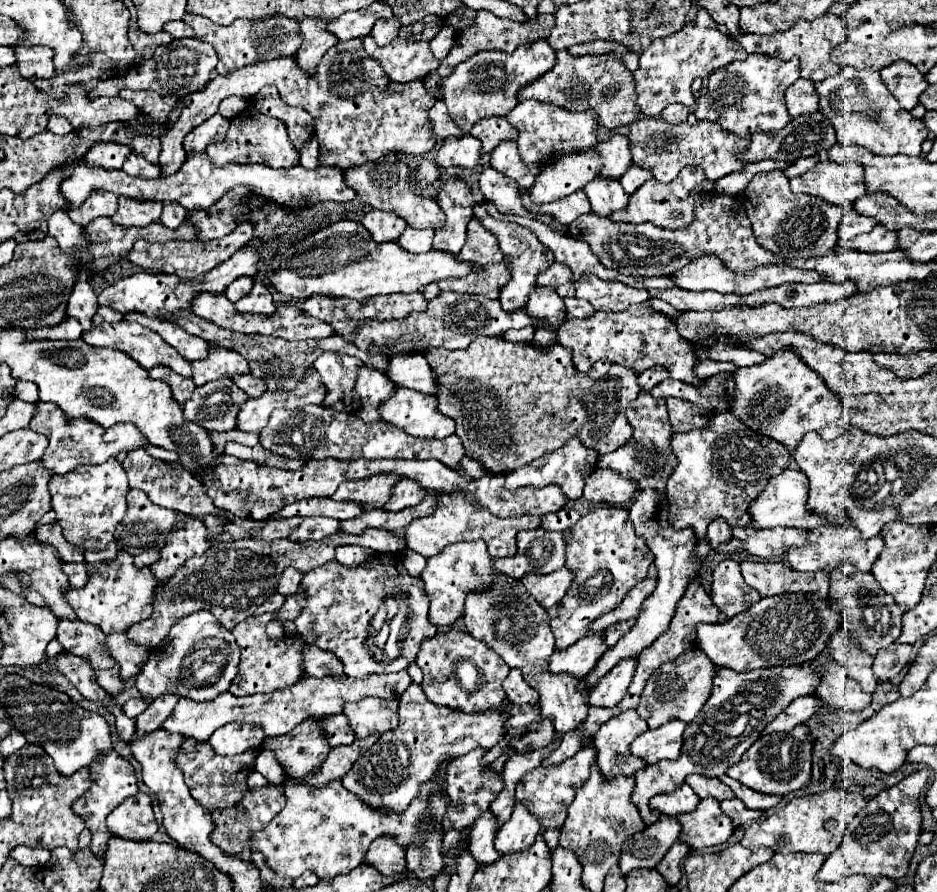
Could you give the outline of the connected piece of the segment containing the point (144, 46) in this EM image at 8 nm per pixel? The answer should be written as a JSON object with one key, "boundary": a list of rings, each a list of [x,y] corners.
{"boundary":[[[135,20],[129,22],[129,34],[127,34],[127,36],[129,36],[131,46],[133,46],[135,52],[137,52],[137,60],[139,60],[139,62],[135,62],[135,64],[141,64],[143,60],[151,58],[157,46],[163,46],[163,44],[169,44],[169,42],[171,42],[169,32],[165,32],[165,30],[163,30],[163,34],[143,34],[143,32],[139,30],[139,26],[137,26]]]}

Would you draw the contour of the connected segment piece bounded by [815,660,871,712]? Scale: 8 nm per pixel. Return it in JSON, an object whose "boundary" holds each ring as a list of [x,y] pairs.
{"boundary":[[[831,660],[823,666],[823,682],[815,690],[815,696],[835,710],[863,710],[871,704],[871,696],[861,692],[857,682],[847,674],[847,668]]]}

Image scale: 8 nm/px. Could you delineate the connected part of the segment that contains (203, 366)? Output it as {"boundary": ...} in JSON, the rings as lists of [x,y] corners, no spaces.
{"boundary":[[[209,342],[209,354],[203,360],[193,360],[193,382],[197,386],[203,386],[209,380],[217,380],[221,376],[235,376],[249,372],[249,362],[235,350],[229,350],[225,346],[217,346]]]}

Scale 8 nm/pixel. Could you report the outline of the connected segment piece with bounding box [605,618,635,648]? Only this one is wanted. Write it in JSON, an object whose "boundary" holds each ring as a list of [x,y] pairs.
{"boundary":[[[635,618],[609,626],[607,632],[605,632],[605,642],[607,642],[607,646],[611,648],[611,646],[613,646],[617,640],[621,640],[621,638],[623,638],[623,636],[633,628],[633,626],[635,626]]]}

